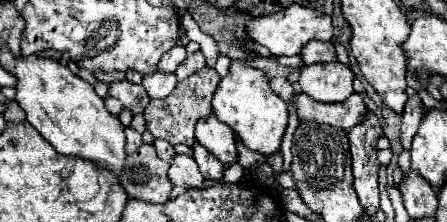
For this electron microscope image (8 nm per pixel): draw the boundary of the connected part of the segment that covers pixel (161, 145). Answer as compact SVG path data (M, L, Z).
M156 139L155 142L153 142L153 146L157 152L157 155L167 161L170 162L171 159L176 154L173 146L169 144L166 140L163 139Z

